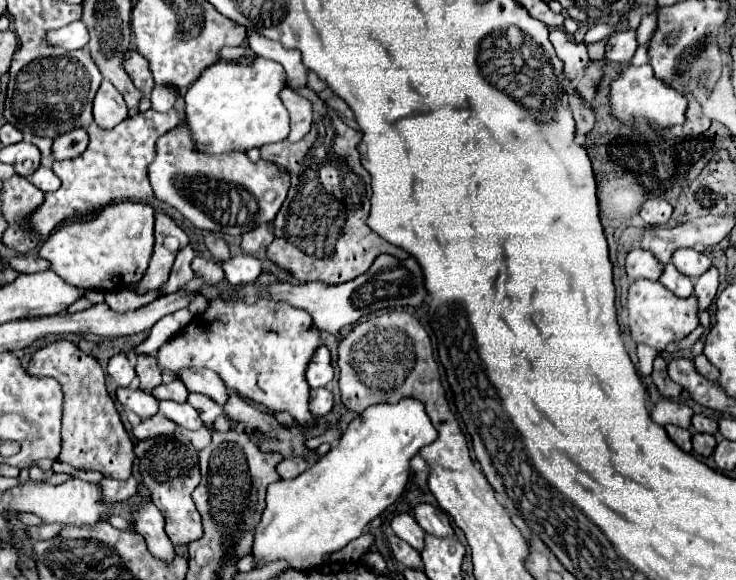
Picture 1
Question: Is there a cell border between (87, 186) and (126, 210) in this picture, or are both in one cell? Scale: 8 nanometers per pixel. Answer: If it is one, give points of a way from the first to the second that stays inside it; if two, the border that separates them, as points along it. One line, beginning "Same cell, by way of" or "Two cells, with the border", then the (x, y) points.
Two cells, with the border (44, 239), (48, 238), (58, 226), (67, 223), (67, 221), (86, 219), (88, 216), (102, 211), (111, 203), (130, 200), (151, 203)

